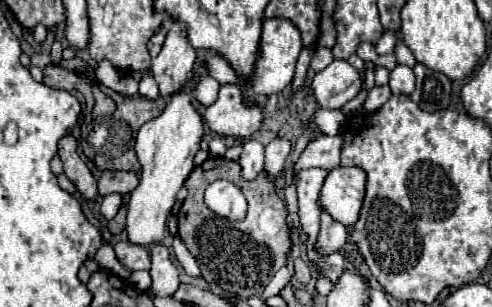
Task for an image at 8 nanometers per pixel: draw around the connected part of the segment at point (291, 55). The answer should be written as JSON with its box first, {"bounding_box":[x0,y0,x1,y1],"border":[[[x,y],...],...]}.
{"bounding_box":[250,18,302,94],"border":[[[268,18],[262,26],[262,40],[260,40],[260,54],[254,68],[254,76],[250,80],[250,86],[256,94],[278,94],[282,92],[294,78],[294,66],[298,60],[298,54],[302,50],[302,38],[298,28],[292,20],[286,18]]]}

